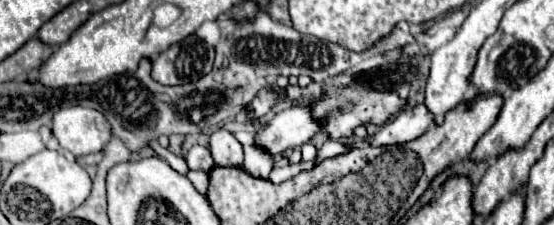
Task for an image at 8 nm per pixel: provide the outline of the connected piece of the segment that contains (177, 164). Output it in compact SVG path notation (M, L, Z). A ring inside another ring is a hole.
M153 142L153 144L151 144L151 148L153 148L153 150L155 150L155 152L161 156L161 158L165 158L173 170L177 170L179 174L187 174L187 170L189 170L189 168L187 168L187 162L185 162L183 158L179 158L179 156L171 154L169 150L161 148L157 142Z

